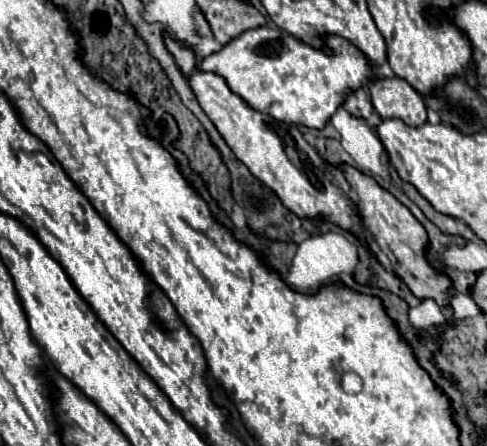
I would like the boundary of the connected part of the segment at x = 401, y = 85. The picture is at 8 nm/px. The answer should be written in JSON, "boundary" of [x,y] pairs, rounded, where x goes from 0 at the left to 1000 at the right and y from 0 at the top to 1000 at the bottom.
{"boundary":[[[819,173],[774,177],[762,186],[762,226],[782,267],[815,262],[836,280],[856,285],[877,271],[873,222]]]}

